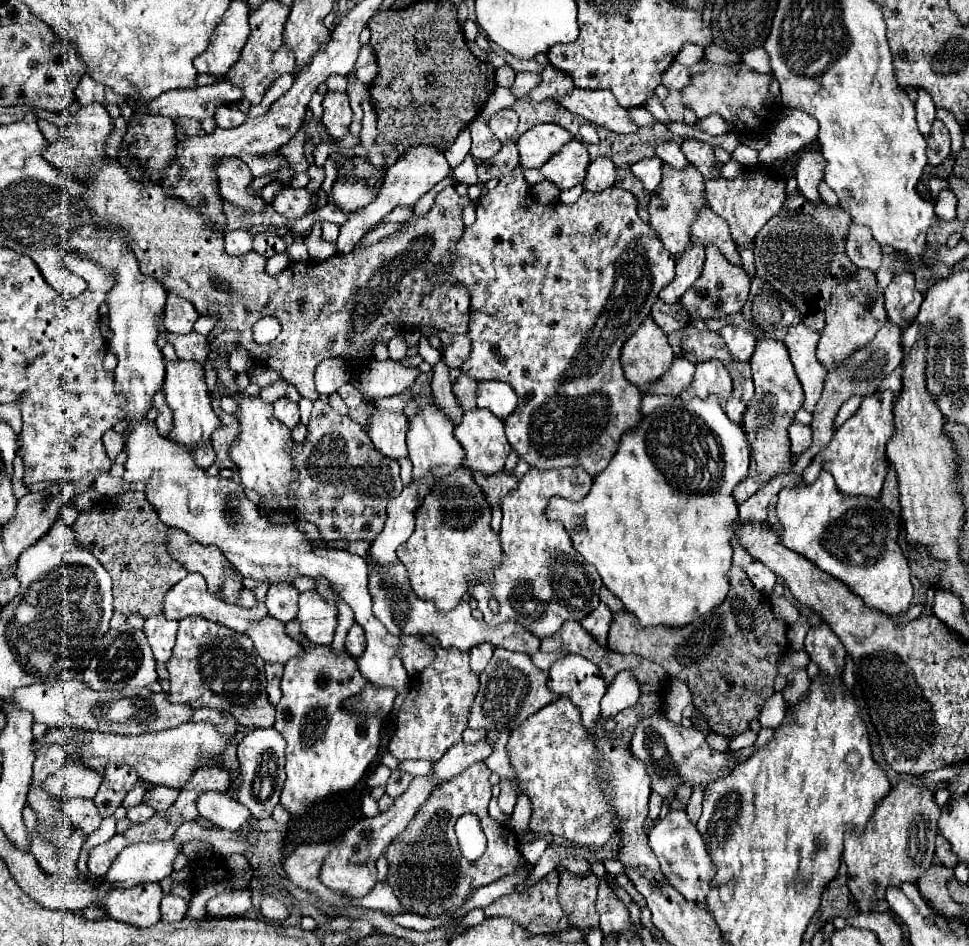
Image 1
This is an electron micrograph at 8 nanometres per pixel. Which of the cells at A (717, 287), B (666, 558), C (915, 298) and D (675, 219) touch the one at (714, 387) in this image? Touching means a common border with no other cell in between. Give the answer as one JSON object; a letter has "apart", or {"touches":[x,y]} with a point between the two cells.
{"A":"apart","B":{"touches":[701,398]},"C":"apart","D":"apart"}

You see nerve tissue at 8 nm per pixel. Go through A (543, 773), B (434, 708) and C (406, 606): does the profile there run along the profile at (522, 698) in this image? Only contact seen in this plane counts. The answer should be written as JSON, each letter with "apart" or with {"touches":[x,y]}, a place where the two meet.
{"A":{"touches":[534,712]},"B":{"touches":[472,700]},"C":{"touches":[513,650]}}

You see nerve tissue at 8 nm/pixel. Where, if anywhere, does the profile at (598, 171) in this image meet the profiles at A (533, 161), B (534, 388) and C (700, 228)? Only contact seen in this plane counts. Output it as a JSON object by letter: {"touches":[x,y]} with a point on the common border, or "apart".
{"A":"apart","B":{"touches":[598,192]},"C":"apart"}

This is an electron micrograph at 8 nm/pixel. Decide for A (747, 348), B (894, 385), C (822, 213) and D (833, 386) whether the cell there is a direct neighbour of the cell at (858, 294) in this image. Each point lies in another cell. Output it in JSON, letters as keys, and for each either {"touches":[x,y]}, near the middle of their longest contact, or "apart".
{"A":"apart","B":"apart","C":{"touches":[831,297]},"D":{"touches":[861,347]}}

